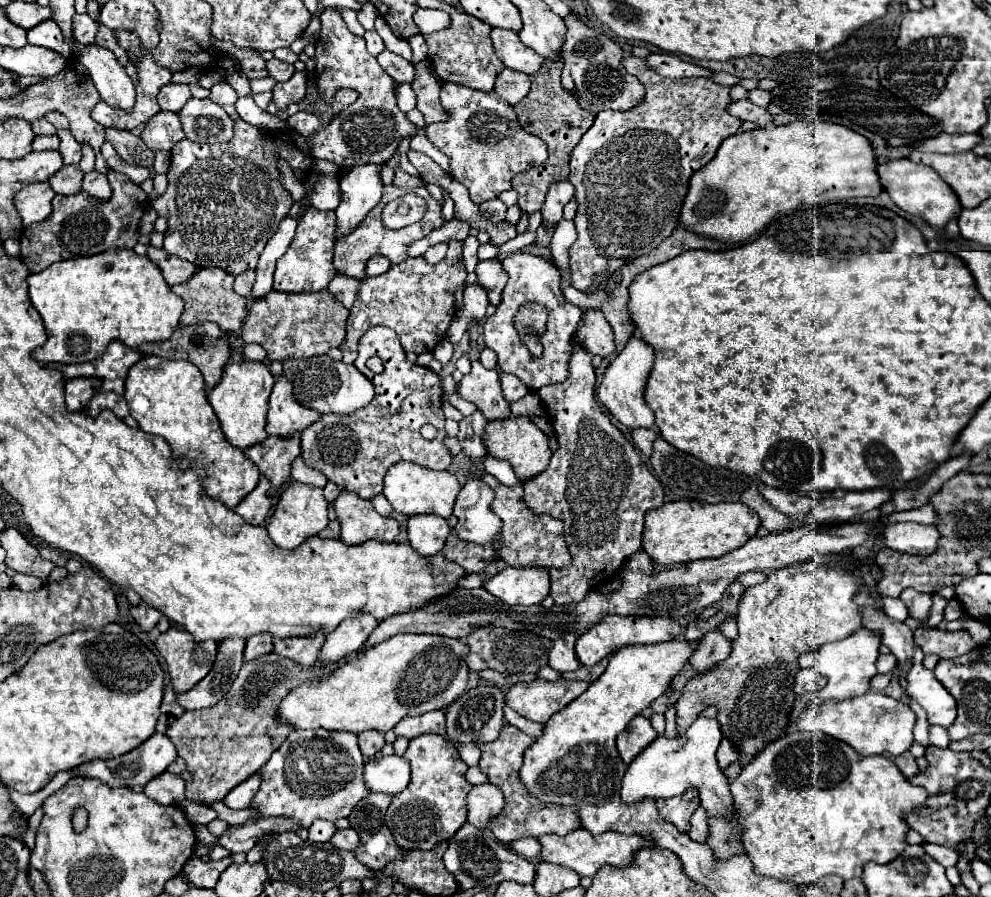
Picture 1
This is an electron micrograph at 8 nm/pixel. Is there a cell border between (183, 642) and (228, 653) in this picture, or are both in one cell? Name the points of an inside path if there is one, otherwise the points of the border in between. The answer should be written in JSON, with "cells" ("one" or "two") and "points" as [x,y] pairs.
{"cells":"two","points":[[176,694],[190,691],[203,677],[209,674],[218,653],[219,642]]}

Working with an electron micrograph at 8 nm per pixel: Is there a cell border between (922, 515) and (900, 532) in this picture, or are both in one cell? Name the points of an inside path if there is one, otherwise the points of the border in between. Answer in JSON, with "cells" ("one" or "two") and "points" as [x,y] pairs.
{"cells":"two","points":[[885,523],[895,524],[896,522],[914,521],[917,523],[924,524],[936,524]]}

